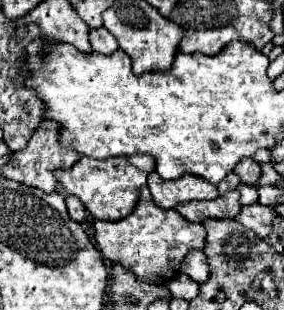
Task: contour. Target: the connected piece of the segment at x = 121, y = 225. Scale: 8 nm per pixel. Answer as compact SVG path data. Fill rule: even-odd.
M146 186L142 188L140 200L132 214L118 222L96 220L94 232L102 256L112 264L120 264L122 268L130 270L142 282L166 284L178 274L180 264L190 250L202 250L206 246L206 228L202 224L186 220L176 210L162 210L156 206Z

